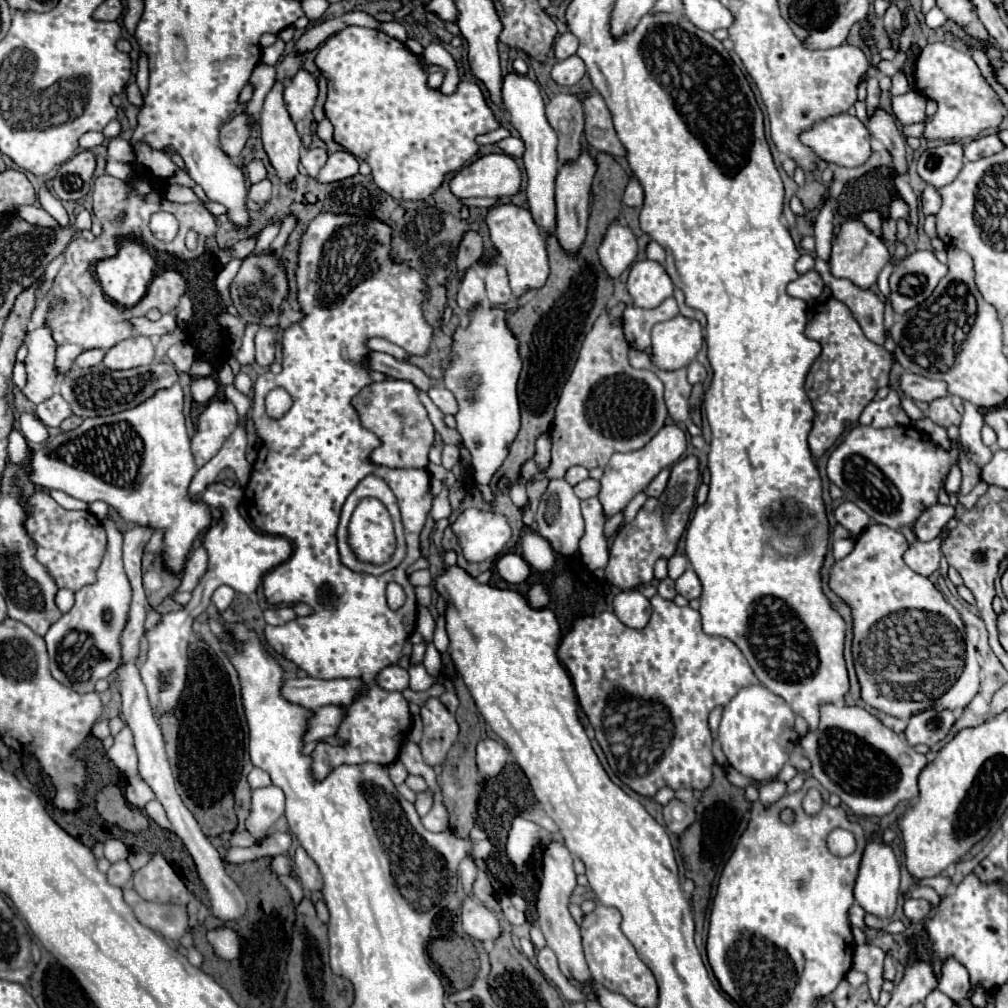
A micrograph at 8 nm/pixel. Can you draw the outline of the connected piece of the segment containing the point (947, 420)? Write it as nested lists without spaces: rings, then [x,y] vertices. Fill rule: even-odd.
[[[948,395],[942,397],[942,399],[934,399],[934,403],[928,403],[926,415],[928,415],[934,423],[938,423],[938,425],[942,425],[942,427],[960,425],[960,419],[962,419],[960,413],[954,409],[954,405],[952,405],[952,401],[950,401]]]

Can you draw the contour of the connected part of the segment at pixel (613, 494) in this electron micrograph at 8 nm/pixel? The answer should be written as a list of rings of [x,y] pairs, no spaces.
[[[670,423],[670,425],[664,425],[642,449],[638,451],[630,451],[630,453],[614,453],[610,463],[604,467],[604,475],[600,479],[600,503],[604,507],[604,513],[608,517],[612,517],[614,513],[618,511],[624,511],[624,507],[628,505],[628,501],[646,489],[646,485],[666,467],[674,465],[682,453],[686,451],[686,435],[684,431],[676,425],[676,423]]]

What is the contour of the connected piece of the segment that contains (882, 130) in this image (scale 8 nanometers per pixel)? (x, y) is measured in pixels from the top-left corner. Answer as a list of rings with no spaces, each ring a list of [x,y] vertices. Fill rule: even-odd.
[[[876,107],[874,113],[866,119],[866,127],[870,131],[872,137],[880,139],[886,149],[890,151],[890,155],[894,157],[894,169],[898,173],[906,171],[906,159],[904,159],[904,151],[906,151],[906,139],[898,127],[898,123],[894,121],[894,117],[890,113],[886,113],[882,107]]]

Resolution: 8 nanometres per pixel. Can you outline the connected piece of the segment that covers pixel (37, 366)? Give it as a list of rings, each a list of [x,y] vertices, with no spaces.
[[[44,323],[28,335],[28,357],[24,363],[28,373],[24,395],[36,405],[54,395],[54,387],[58,383],[58,371],[54,371],[54,355],[56,343],[50,335],[50,327]]]

